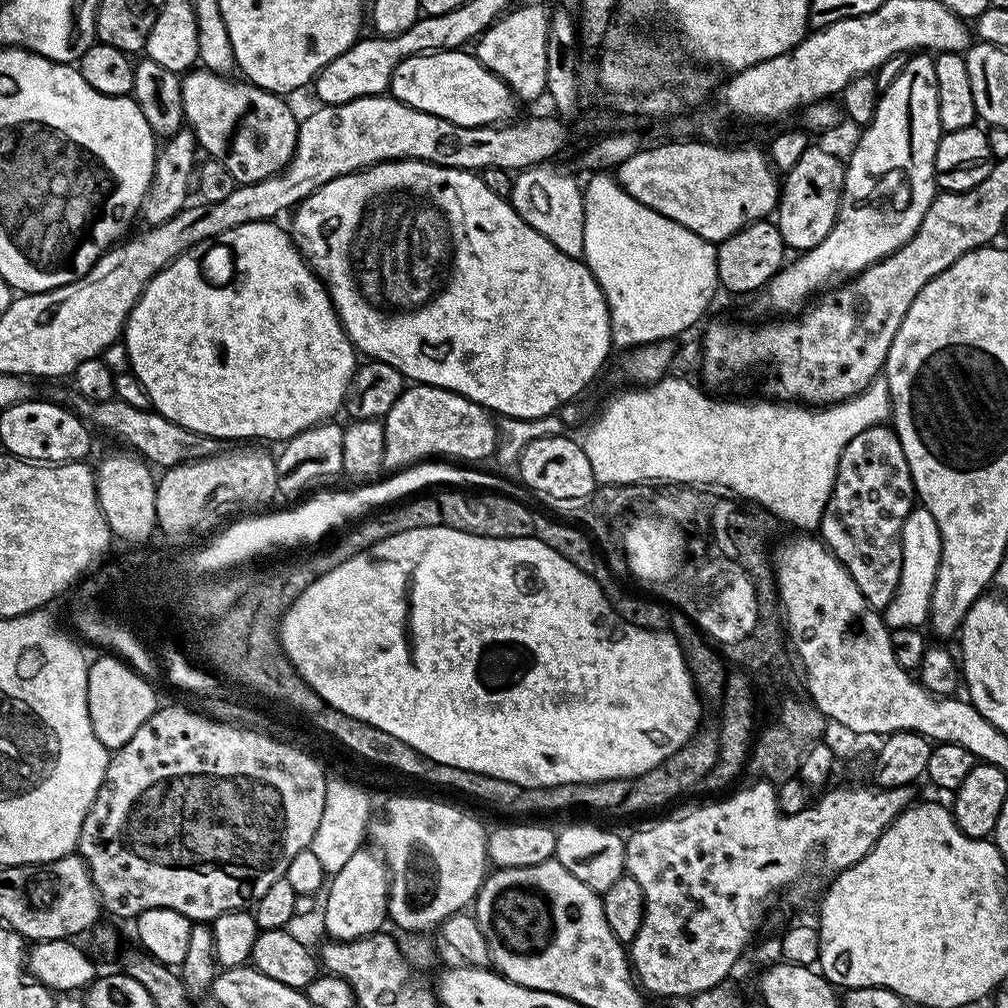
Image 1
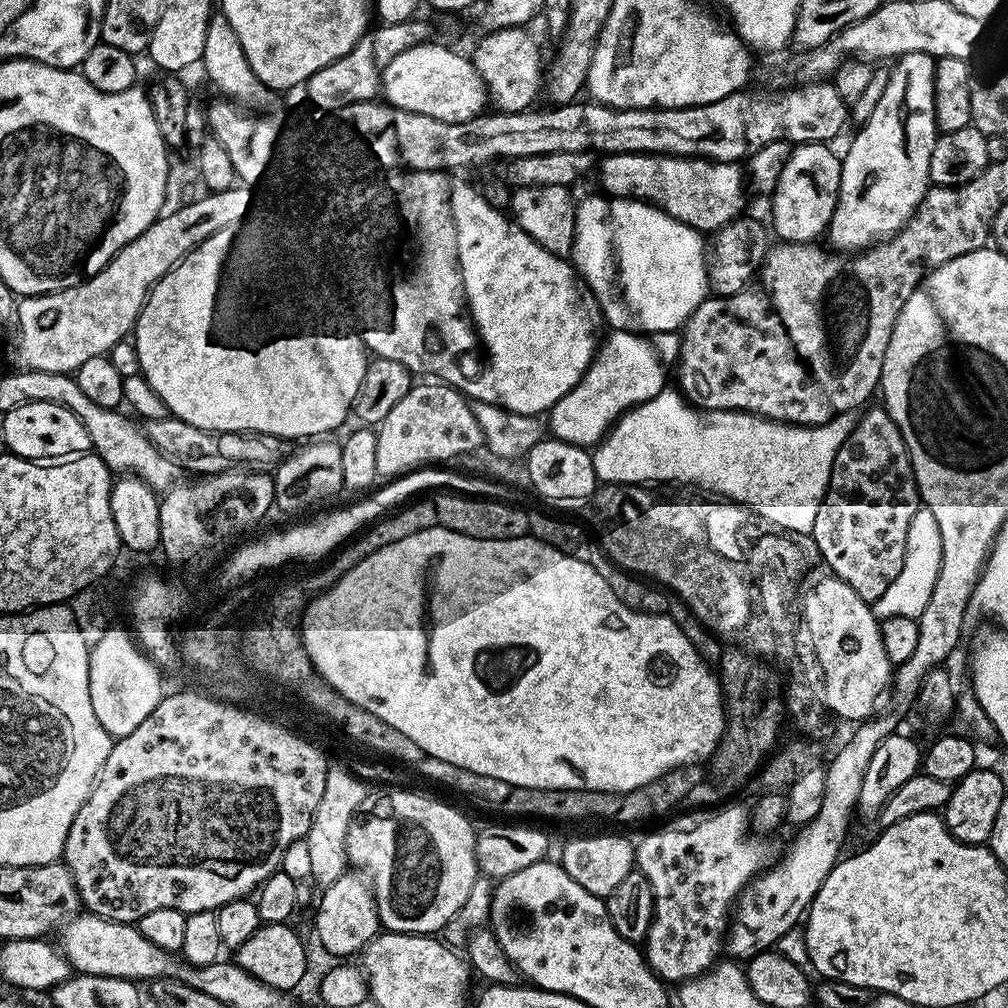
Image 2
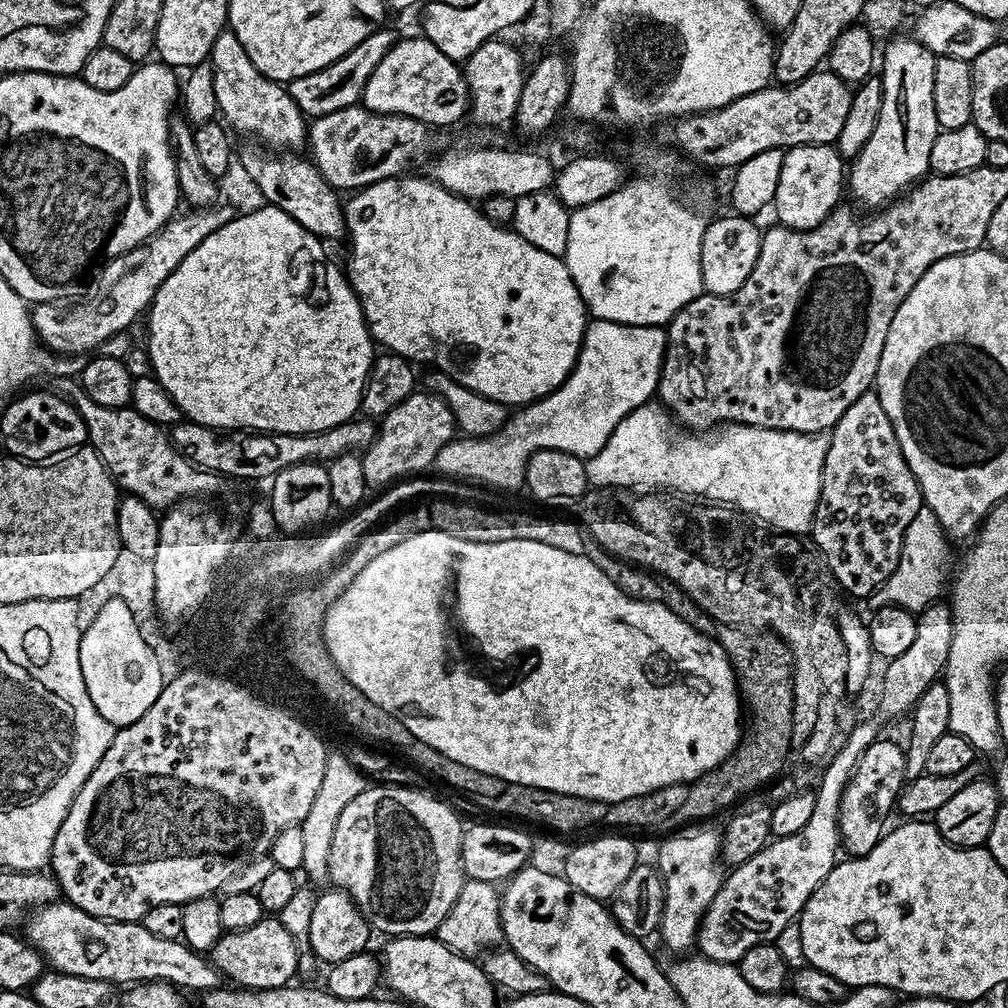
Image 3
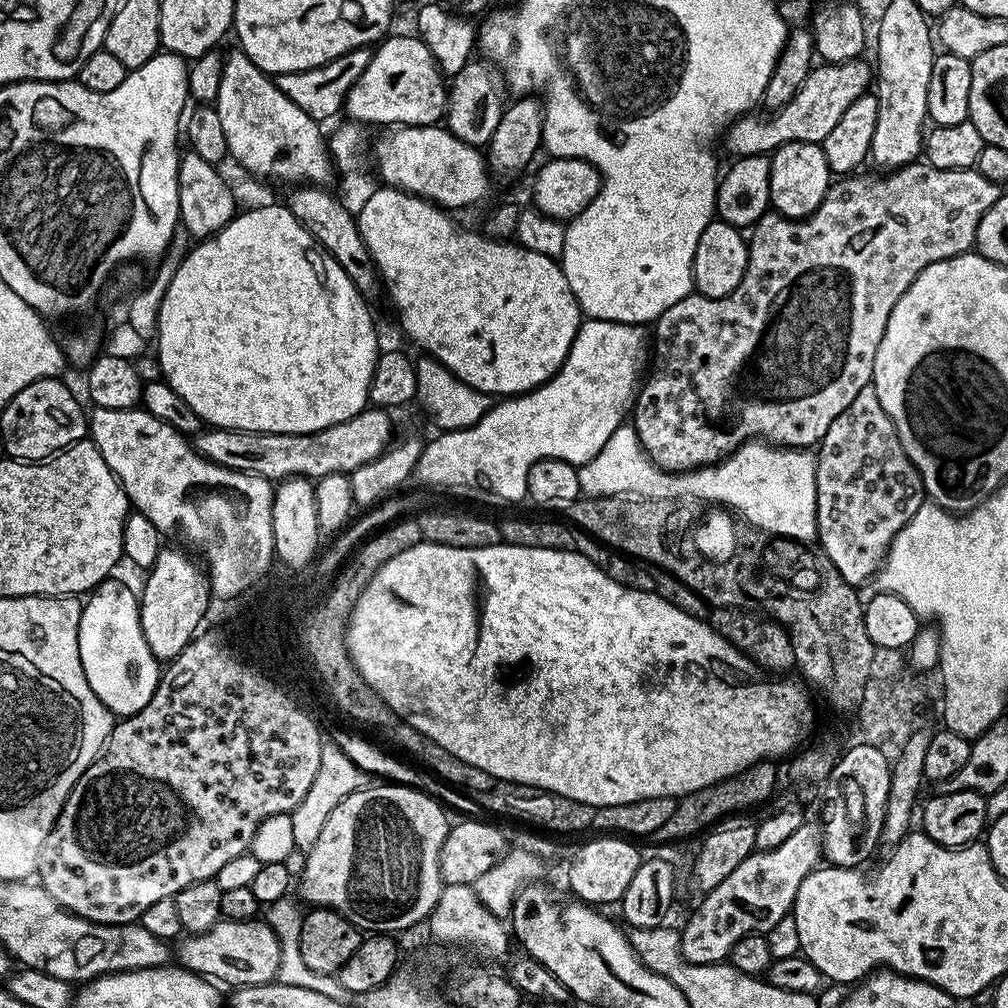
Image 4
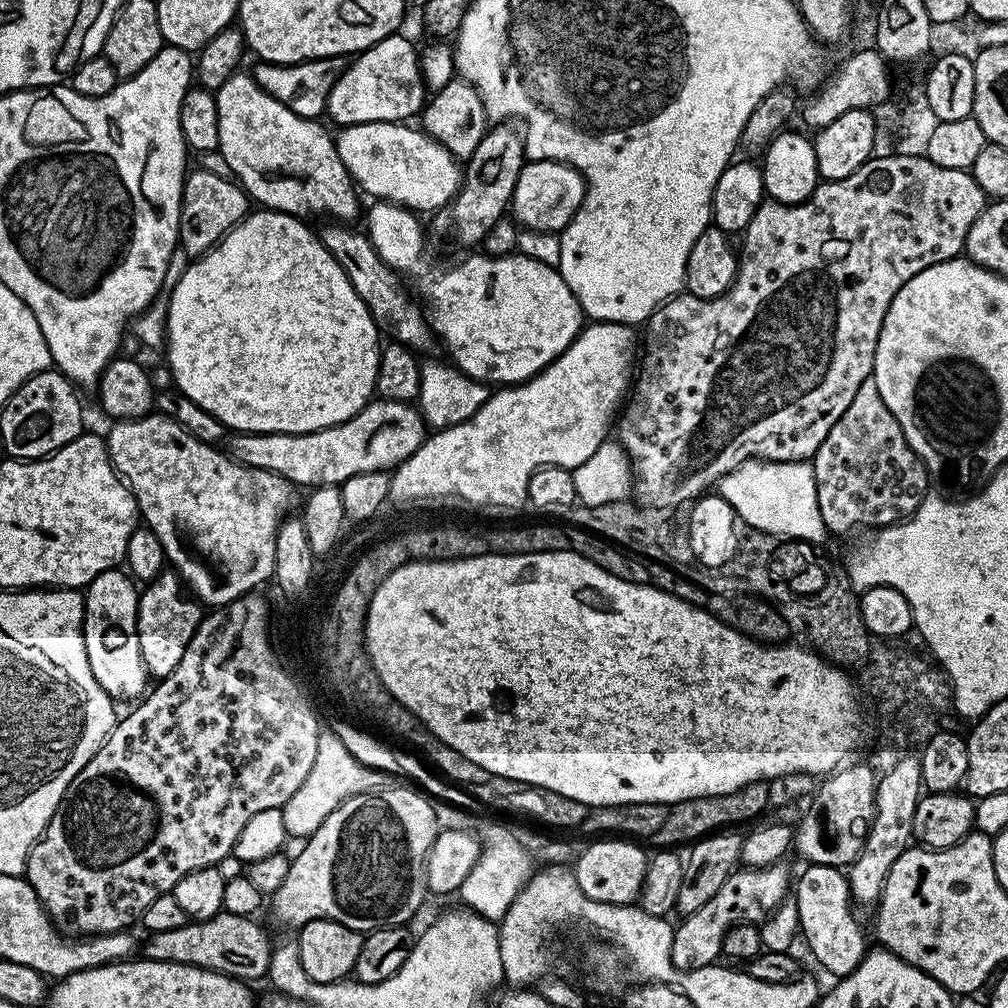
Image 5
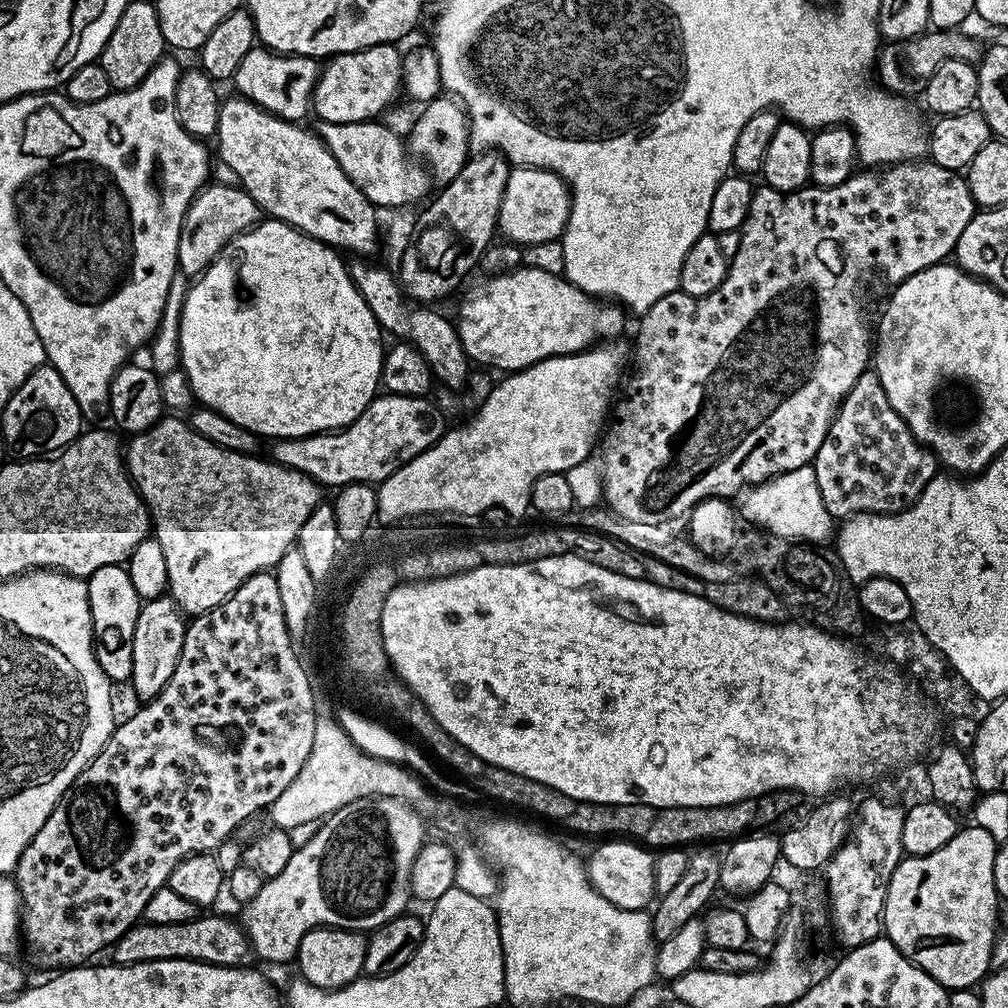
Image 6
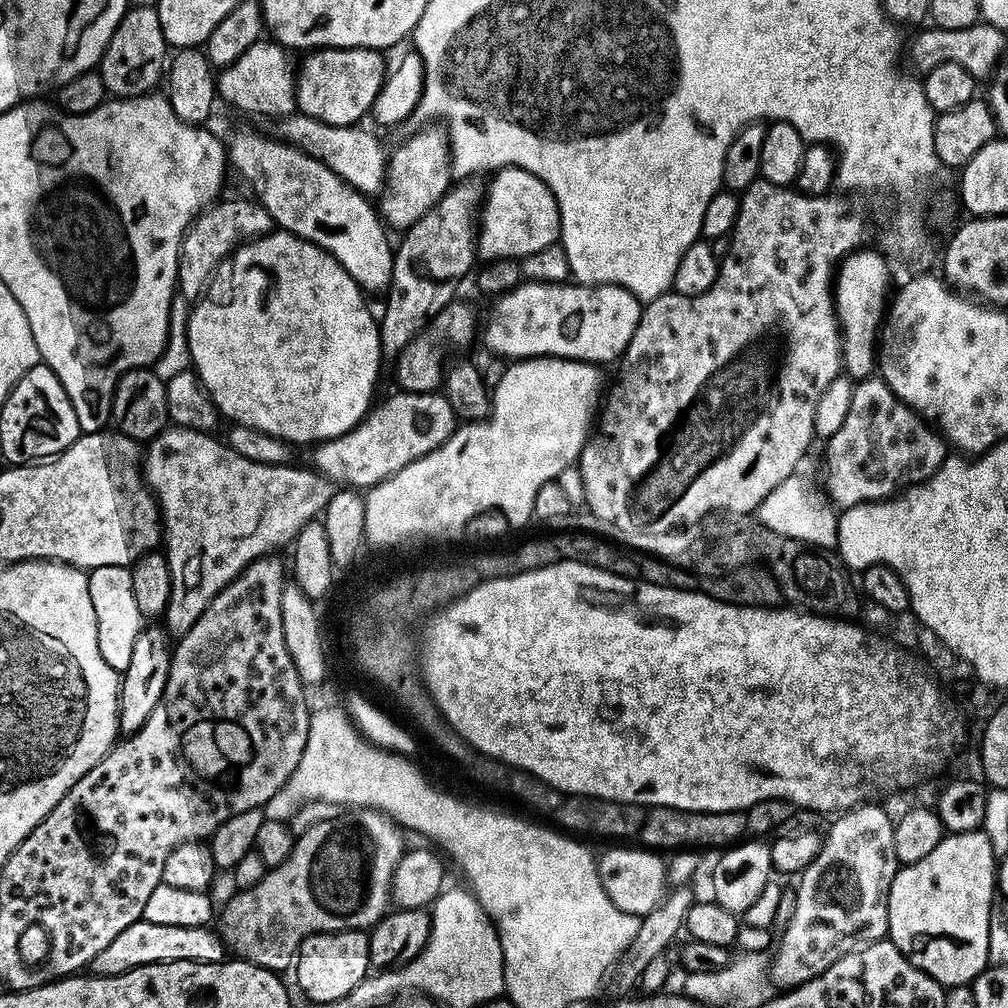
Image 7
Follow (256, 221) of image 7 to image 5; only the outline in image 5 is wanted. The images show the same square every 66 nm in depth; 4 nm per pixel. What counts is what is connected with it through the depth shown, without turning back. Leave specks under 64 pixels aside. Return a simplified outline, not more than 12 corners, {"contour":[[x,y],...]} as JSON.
{"contour":[[184,177],[179,247],[204,255],[250,211],[235,179]]}

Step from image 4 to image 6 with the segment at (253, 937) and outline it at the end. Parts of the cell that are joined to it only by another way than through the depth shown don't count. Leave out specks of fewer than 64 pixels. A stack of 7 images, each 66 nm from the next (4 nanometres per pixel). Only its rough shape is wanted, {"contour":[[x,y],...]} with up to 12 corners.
{"contour":[[235,919],[137,923],[117,964],[197,960],[247,968],[252,943]]}

